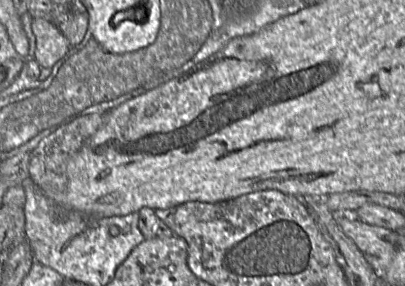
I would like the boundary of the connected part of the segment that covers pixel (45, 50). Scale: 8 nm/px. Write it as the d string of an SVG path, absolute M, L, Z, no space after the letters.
M33 18L31 29L35 36L33 59L41 68L52 68L70 49L70 44L59 29L42 18Z

